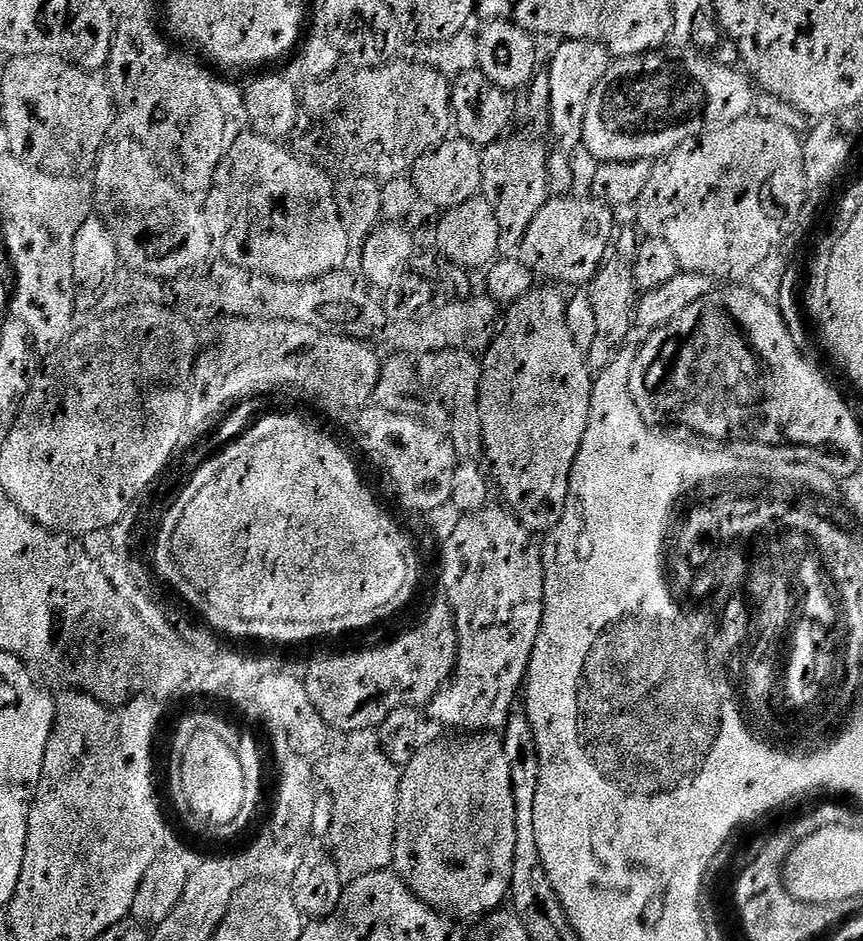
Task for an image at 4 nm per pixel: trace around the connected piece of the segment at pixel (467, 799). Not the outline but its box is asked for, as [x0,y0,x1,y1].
[392,734,516,918]

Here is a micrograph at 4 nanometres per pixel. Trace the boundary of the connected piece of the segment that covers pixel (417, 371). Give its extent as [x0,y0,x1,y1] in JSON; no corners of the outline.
[374,352,483,458]

